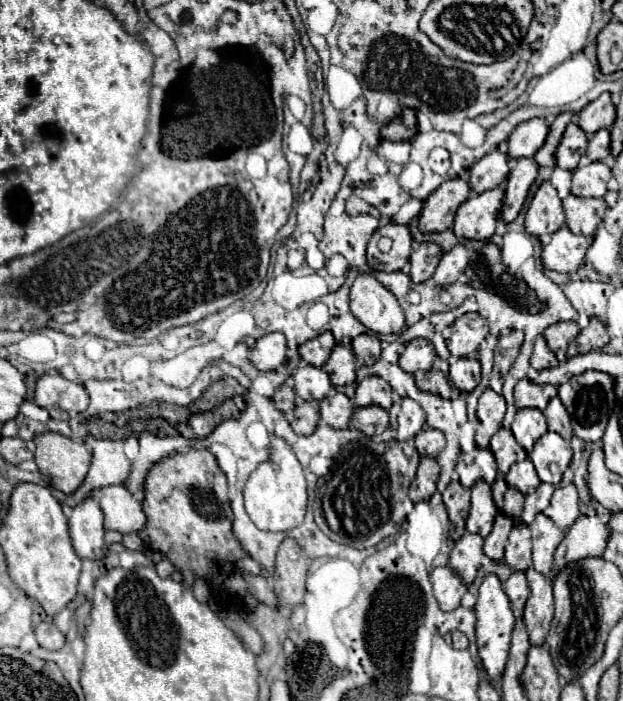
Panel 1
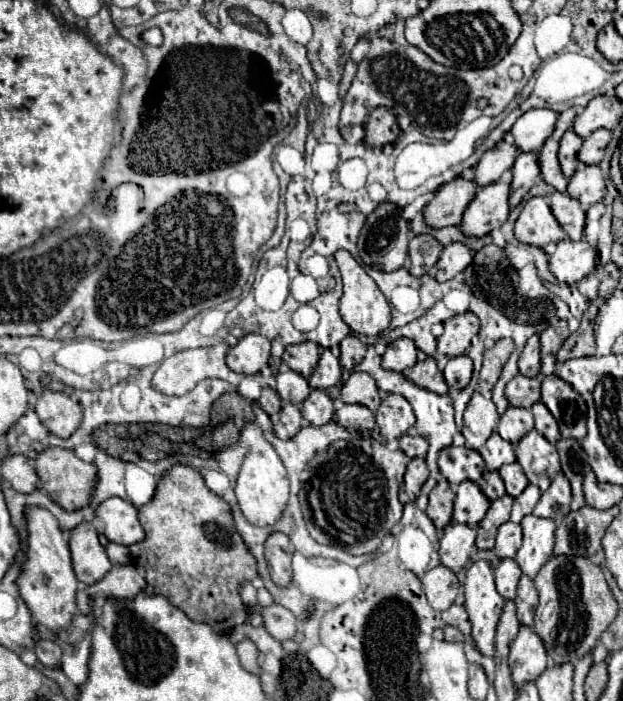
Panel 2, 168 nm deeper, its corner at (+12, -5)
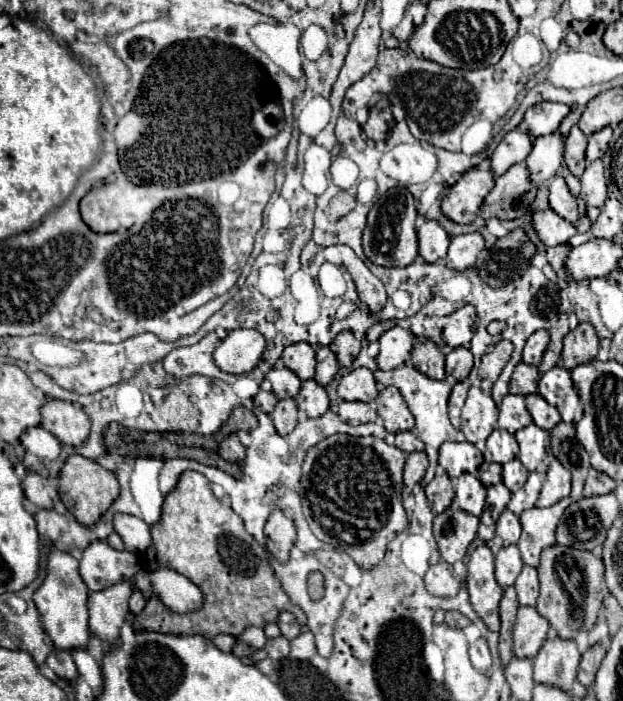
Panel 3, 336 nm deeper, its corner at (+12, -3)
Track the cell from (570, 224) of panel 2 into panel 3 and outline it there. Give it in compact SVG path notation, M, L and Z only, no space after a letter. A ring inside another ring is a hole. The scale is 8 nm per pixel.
M554 176L548 184L550 188L550 208L560 214L566 220L572 220L572 224L578 222L580 214L578 214L578 202L576 196L570 192L570 188L566 186L564 176Z

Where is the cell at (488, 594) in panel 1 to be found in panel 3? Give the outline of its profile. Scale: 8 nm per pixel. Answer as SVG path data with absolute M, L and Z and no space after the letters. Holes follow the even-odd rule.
M480 544L468 560L468 592L470 602L478 616L488 624L490 630L500 630L498 602L502 598L502 588L494 578L494 556L486 544Z

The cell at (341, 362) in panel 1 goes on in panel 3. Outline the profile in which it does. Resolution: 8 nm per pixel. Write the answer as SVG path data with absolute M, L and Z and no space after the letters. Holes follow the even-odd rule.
M320 346L316 350L316 376L314 376L314 380L320 386L326 386L338 370L340 370L340 364L338 364L336 356L332 354L332 350L328 346Z

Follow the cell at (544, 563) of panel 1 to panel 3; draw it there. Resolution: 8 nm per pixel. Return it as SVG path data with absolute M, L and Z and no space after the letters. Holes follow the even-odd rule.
M564 498L548 508L530 508L520 514L522 536L518 540L518 548L522 552L522 560L528 566L538 566L540 552L548 546L554 546L554 532L560 516L564 514L570 498Z

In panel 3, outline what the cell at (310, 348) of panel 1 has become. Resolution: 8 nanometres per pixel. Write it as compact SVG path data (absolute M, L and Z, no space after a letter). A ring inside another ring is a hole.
M298 342L298 344L290 344L290 346L284 348L282 362L300 380L310 380L310 378L314 378L314 366L316 366L314 356L316 354L314 354L314 350L308 342Z

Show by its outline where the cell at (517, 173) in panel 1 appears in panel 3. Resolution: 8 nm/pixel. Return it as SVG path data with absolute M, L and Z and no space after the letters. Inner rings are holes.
M558 130L548 136L538 136L532 152L526 158L526 164L536 184L560 174L564 166L564 136Z

